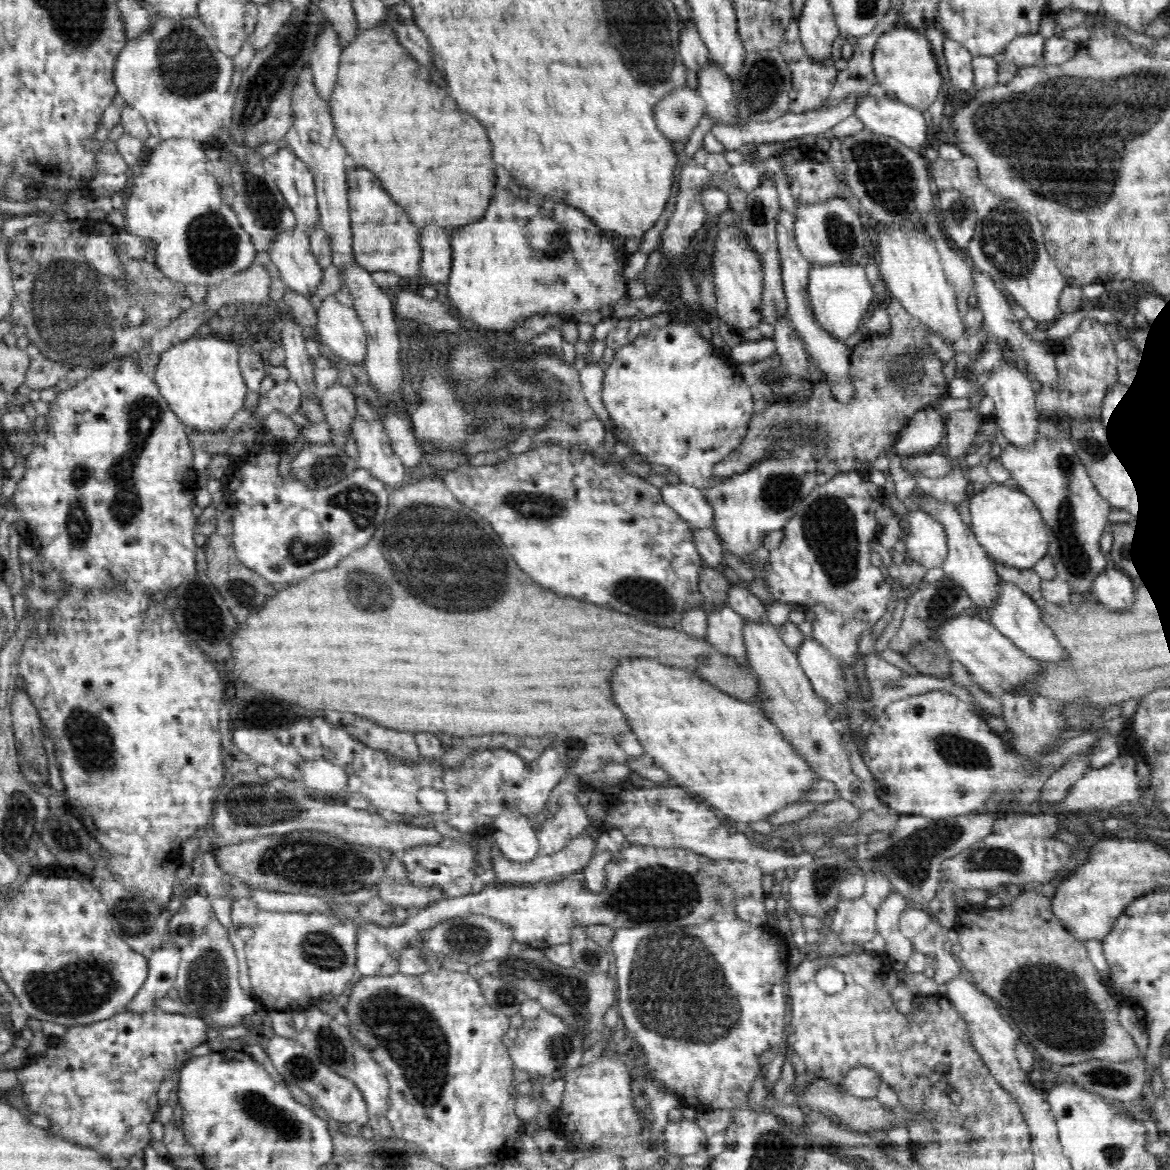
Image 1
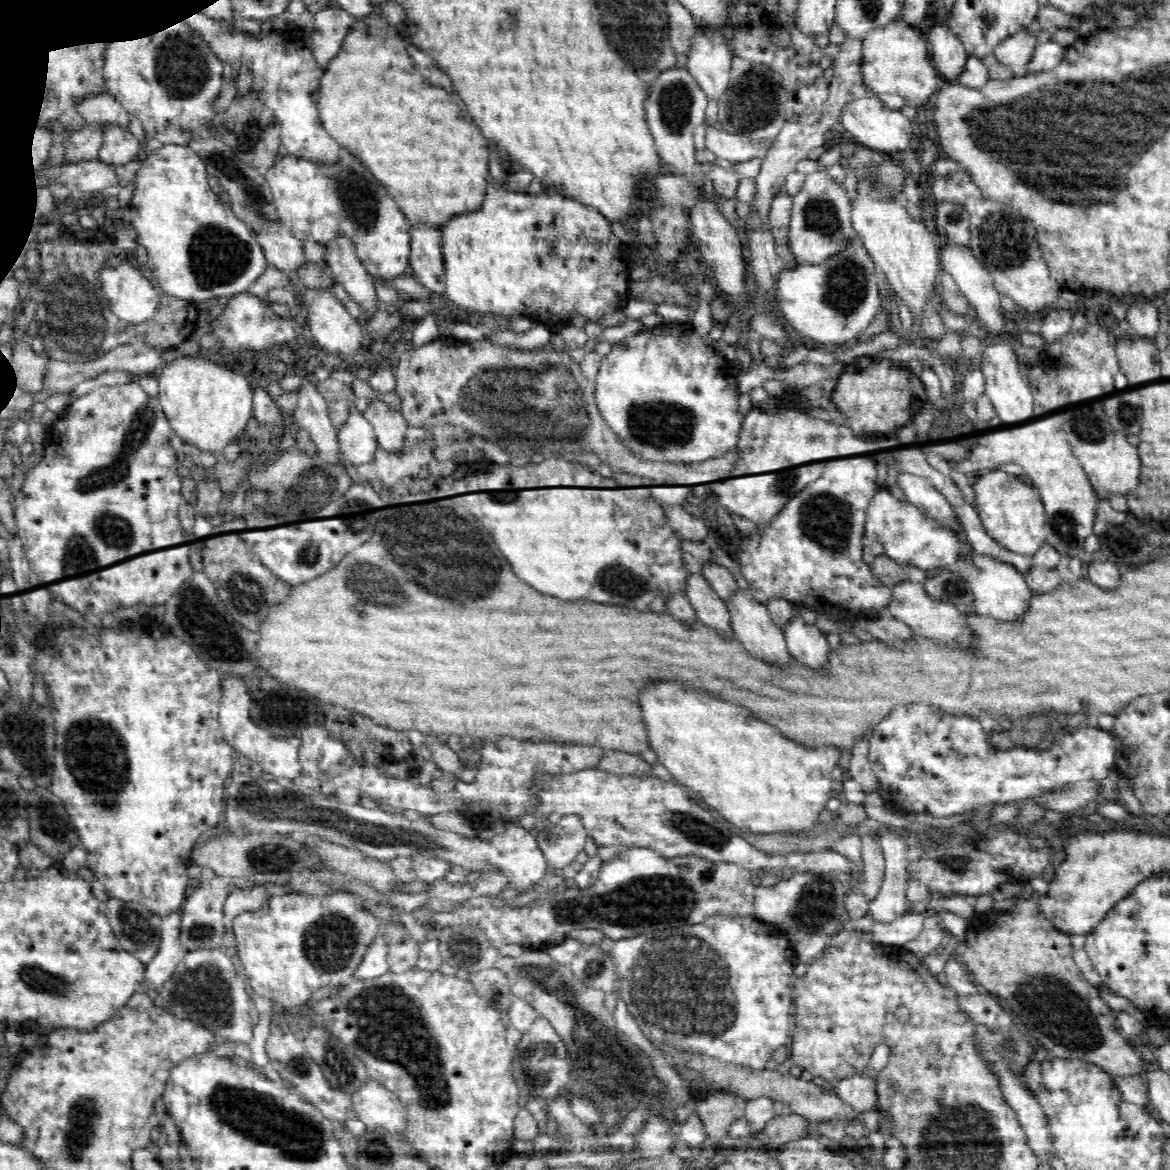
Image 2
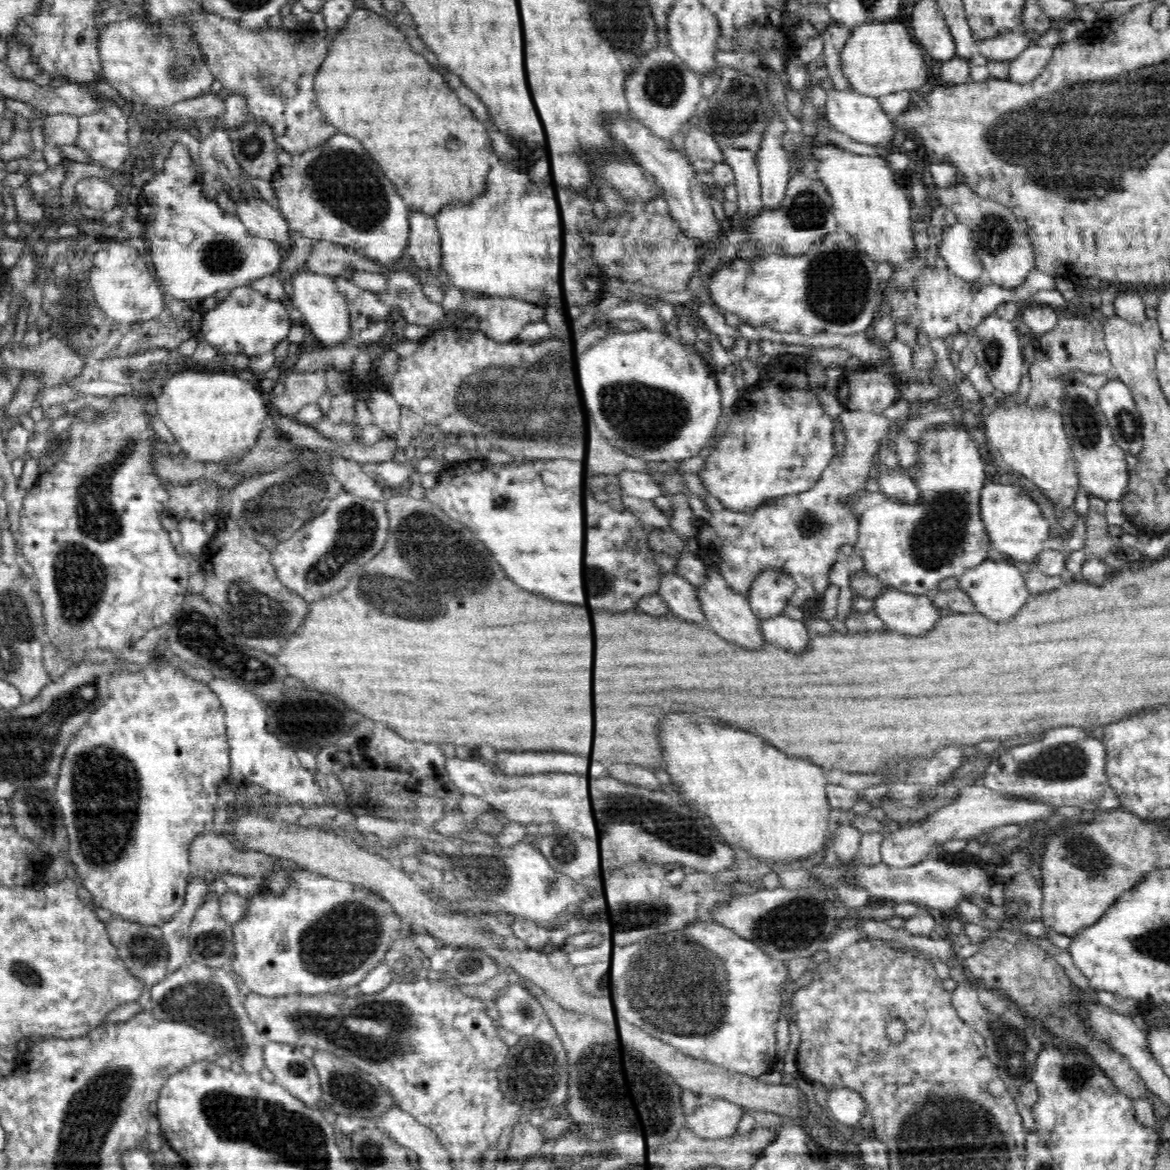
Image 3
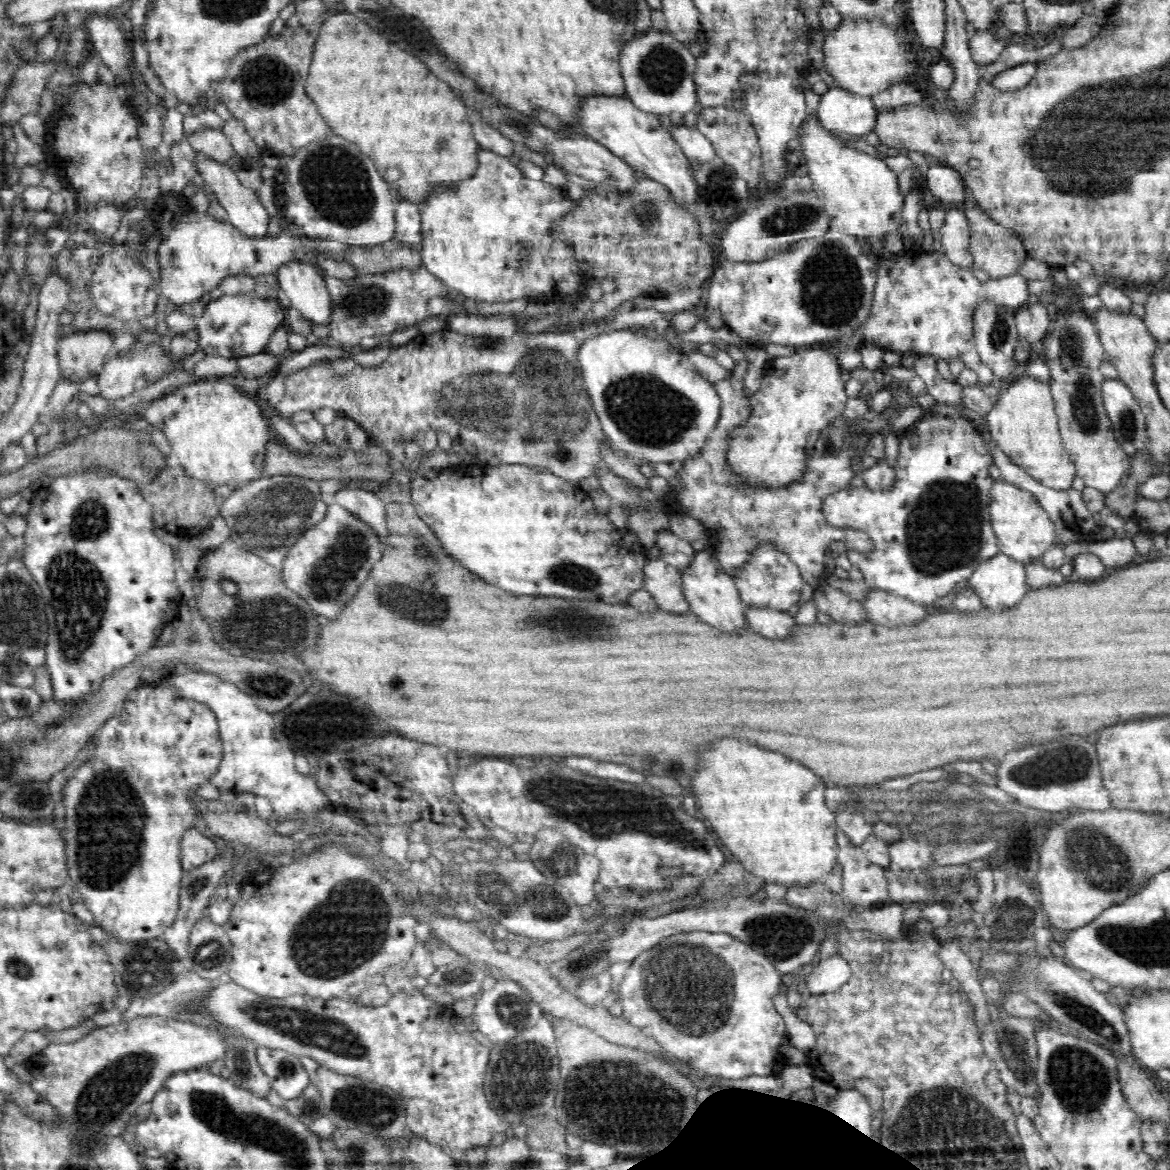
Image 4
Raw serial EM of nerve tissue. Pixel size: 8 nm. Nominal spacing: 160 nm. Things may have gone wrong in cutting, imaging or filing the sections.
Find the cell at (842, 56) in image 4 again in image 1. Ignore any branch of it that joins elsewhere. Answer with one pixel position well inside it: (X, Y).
(904, 63)

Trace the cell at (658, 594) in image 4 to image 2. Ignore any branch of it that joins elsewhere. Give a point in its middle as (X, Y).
(712, 611)

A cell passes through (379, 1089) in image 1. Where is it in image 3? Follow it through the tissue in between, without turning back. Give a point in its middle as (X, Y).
(435, 1162)

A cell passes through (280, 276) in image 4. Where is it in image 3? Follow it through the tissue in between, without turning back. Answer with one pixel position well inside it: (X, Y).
(315, 296)

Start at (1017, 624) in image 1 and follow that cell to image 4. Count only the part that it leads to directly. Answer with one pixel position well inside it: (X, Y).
(1002, 582)

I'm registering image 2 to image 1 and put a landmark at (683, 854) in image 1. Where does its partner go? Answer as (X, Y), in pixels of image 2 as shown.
(683, 852)

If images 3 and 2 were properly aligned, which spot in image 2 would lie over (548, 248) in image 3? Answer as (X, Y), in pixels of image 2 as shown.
(538, 253)

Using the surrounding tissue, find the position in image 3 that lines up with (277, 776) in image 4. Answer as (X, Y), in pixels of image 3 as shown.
(279, 776)

